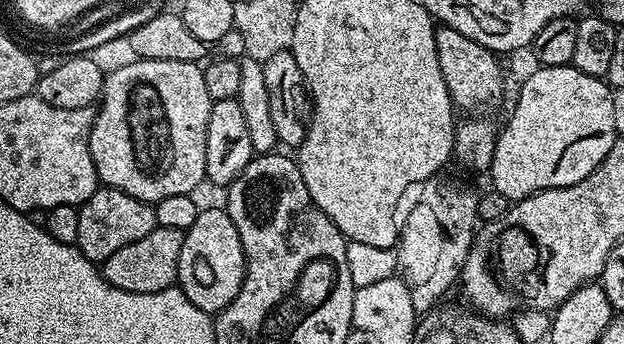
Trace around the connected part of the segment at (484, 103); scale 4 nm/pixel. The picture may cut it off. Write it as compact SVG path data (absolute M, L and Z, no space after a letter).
M444 26L437 28L437 33L435 34L435 54L439 58L439 70L443 74L443 82L447 82L447 90L449 91L450 98L453 99L454 105L458 109L461 108L465 112L465 114L477 114L480 112L477 112L480 110L480 108L485 108L488 106L488 104L493 104L496 102L497 99L501 96L501 66L503 70L503 64L500 64L498 53L492 52L487 46L479 46L479 42L471 42L471 38L466 38L464 34L459 34L459 30L451 30L450 28L446 28Z

